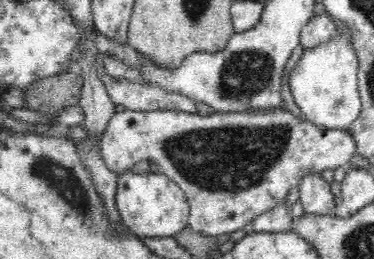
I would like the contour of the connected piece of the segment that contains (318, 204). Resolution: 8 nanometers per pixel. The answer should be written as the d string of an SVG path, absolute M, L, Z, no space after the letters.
M307 175L301 183L299 201L303 204L305 213L319 216L337 216L337 201L331 190L331 185L321 175Z

